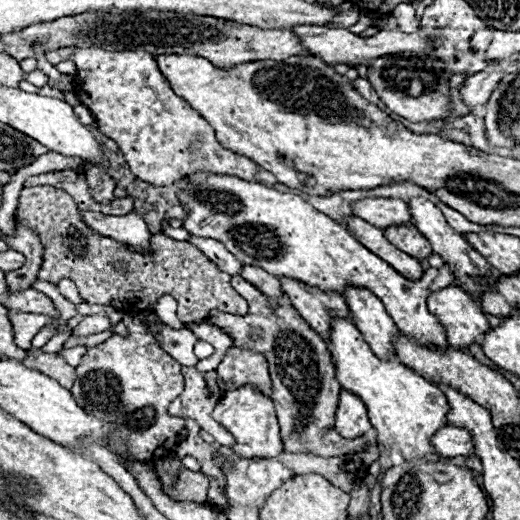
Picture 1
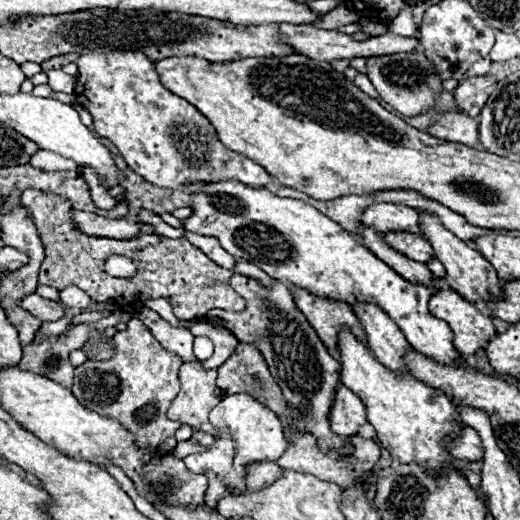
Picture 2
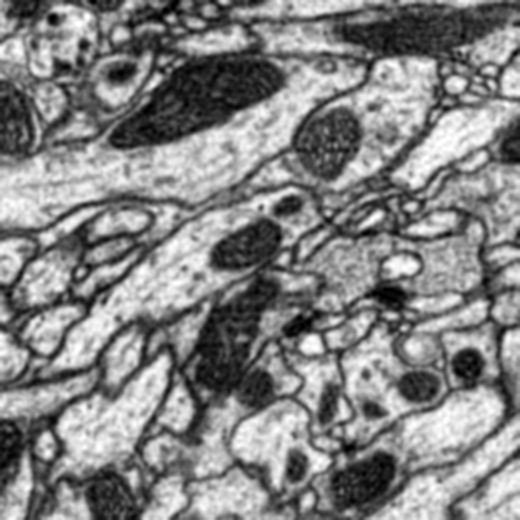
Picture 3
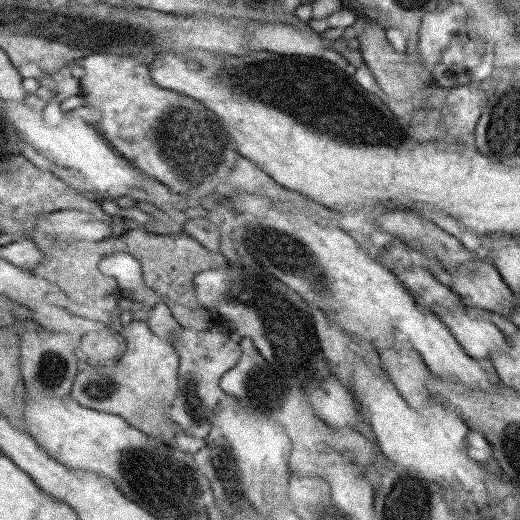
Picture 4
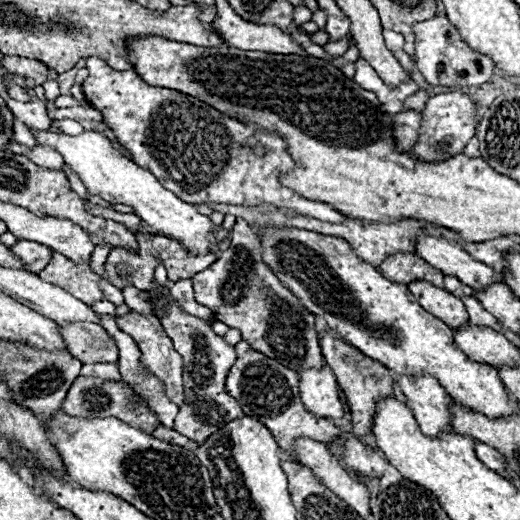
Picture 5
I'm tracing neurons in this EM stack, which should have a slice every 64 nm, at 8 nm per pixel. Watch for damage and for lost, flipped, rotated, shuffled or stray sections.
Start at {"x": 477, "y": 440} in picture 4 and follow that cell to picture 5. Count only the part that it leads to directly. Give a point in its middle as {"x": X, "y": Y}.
{"x": 488, "y": 457}

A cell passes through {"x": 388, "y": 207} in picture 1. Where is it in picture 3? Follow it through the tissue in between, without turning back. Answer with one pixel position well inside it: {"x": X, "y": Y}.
{"x": 115, "y": 221}

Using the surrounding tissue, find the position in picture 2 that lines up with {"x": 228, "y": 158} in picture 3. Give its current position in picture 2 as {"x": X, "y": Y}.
{"x": 291, "y": 158}

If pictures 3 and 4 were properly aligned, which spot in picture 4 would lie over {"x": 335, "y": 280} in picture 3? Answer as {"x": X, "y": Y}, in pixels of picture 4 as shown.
{"x": 184, "y": 280}

